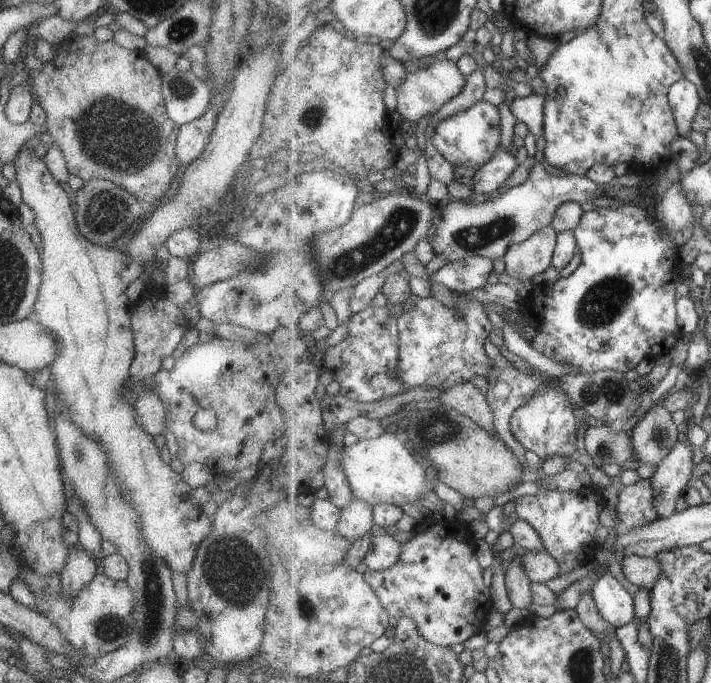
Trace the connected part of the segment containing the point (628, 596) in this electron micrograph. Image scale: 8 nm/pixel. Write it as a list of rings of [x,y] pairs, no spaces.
[[[615,569],[610,570],[596,583],[593,595],[601,614],[618,629],[636,618],[634,594],[624,586],[621,574]]]

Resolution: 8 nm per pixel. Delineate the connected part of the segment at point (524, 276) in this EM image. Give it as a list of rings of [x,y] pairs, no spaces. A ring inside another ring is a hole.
[[[550,225],[528,240],[510,247],[503,259],[512,282],[531,281],[536,274],[548,270],[553,265],[558,243],[559,232]]]

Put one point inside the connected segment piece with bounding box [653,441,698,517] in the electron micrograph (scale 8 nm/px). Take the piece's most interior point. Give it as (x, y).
(671, 479)

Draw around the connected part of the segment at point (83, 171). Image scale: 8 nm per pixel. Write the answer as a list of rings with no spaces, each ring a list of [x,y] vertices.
[[[72,32],[70,36],[64,39],[59,45],[54,46],[54,48],[56,49],[55,55],[51,61],[44,63],[45,68],[43,70],[28,70],[30,76],[28,82],[31,86],[31,91],[36,96],[36,102],[40,103],[45,110],[47,116],[47,121],[44,124],[46,126],[45,131],[52,136],[56,146],[60,147],[64,153],[70,174],[80,176],[84,181],[94,178],[104,178],[104,180],[110,180],[110,182],[126,188],[140,202],[148,202],[148,204],[153,205],[160,203],[175,188],[177,182],[174,176],[176,176],[176,170],[182,164],[175,151],[180,126],[168,116],[165,107],[165,98],[162,94],[161,72],[150,63],[144,51],[140,49],[126,49],[113,40],[97,42],[94,34],[80,37]]]

